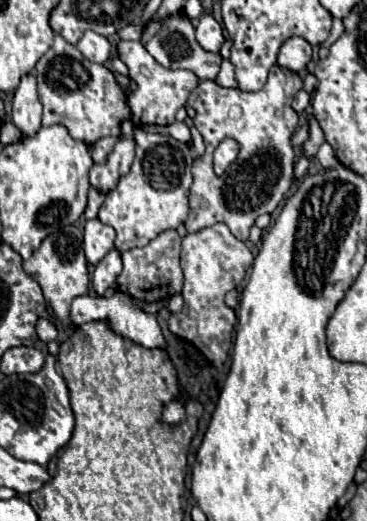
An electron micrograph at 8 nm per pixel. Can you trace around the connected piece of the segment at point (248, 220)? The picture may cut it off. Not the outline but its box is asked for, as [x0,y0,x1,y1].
[185,65,303,241]

